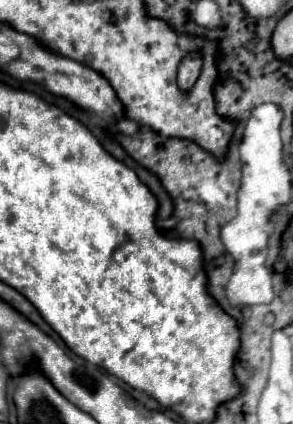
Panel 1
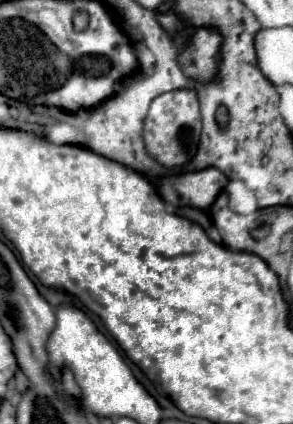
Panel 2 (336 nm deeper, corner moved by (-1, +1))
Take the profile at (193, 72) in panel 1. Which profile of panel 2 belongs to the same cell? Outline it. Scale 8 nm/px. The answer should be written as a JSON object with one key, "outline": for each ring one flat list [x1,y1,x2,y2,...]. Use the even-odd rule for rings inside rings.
{"outline":[[182,88,182,90,172,90,166,94,160,94,152,106,150,112,146,116,144,122,144,142,148,152,166,168,174,168,174,166,182,166,184,162,188,162,198,148,198,140,200,140,200,102,198,102,198,94,194,88]]}

